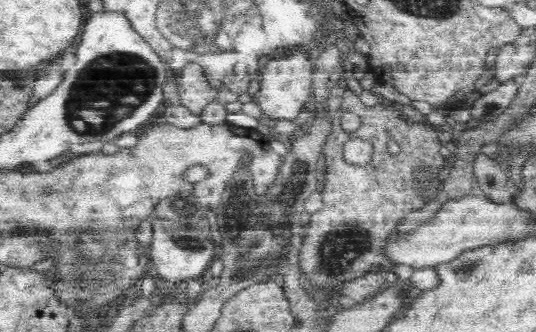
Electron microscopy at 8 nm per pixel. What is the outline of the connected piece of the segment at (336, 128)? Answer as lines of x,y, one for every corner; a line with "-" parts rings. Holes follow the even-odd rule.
346,90
340,108
332,117
331,130
323,145
326,165
326,187
322,187
324,207
314,212
302,241
299,269
308,277
310,285
324,289
330,301
338,303
336,289
355,281
372,271
374,265
390,271
394,262
384,249
399,221
408,213
424,213
436,194
430,198
430,177
444,169
445,158
440,155
443,143
428,123
419,124
390,105
366,106
352,90
-
351,111
361,118
361,126
354,132
346,132
340,126
343,113
-
348,139
363,139
372,144
373,154
369,164
354,166
342,157
343,145

